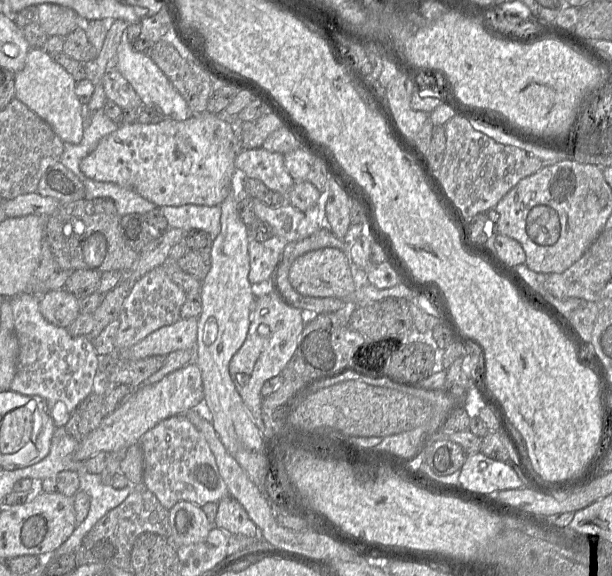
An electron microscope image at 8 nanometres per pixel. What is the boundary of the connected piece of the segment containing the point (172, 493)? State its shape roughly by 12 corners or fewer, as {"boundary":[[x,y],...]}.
{"boundary":[[183,415],[141,437],[143,483],[167,510],[229,495]]}

